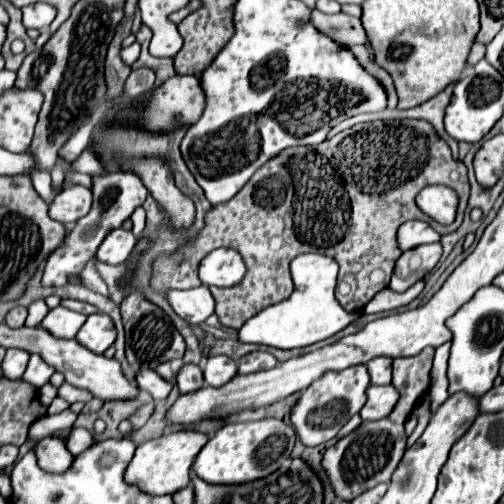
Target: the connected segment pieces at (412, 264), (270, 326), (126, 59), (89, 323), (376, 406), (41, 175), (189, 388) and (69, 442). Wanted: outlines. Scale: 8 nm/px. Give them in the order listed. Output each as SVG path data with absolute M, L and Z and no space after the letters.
M440 242L422 244L422 246L416 246L416 248L404 252L396 260L388 288L392 288L394 292L406 292L414 282L424 278L438 264L440 256L442 256Z
M300 254L291 261L290 272L294 280L294 294L288 300L268 306L256 316L252 316L238 332L242 342L264 344L284 350L304 348L334 336L356 320L356 314L348 314L334 298L338 264L332 258L322 254Z
M134 42L132 46L122 48L120 58L122 58L122 62L124 62L126 66L132 66L132 64L138 60L138 54L140 54L140 44L138 44L138 42Z
M102 312L90 314L88 320L84 322L84 326L78 330L76 340L84 348L88 348L96 354L102 354L116 340L116 330L114 330L114 324L112 324L110 316L102 314Z
M370 386L366 394L368 394L368 400L360 410L362 420L382 420L390 416L392 408L400 398L394 386Z
M34 170L32 174L28 172L28 176L30 176L30 180L32 180L32 184L34 184L34 190L46 200L46 202L50 202L56 194L52 192L52 188L50 188L50 174L48 172L44 172L44 170Z
M186 364L180 372L178 372L178 388L180 388L180 394L188 394L188 392L196 392L204 386L204 376L202 376L202 370L200 366L196 364Z
M72 426L72 430L68 432L68 436L64 438L64 444L68 448L68 452L72 452L74 456L78 456L80 452L84 452L88 446L94 444L92 434L86 428L76 428Z

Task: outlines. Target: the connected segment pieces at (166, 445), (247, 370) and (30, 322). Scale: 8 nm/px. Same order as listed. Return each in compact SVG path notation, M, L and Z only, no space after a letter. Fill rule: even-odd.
M170 432L170 434L162 434L160 438L146 440L136 446L136 452L124 472L124 480L126 484L132 484L152 496L174 494L188 486L190 466L206 442L208 436L200 432Z
M250 352L238 362L238 374L252 374L260 370L270 370L278 364L278 360L270 352Z
M37 300L30 304L27 308L28 316L25 322L26 327L37 327L48 313L48 306L44 300Z

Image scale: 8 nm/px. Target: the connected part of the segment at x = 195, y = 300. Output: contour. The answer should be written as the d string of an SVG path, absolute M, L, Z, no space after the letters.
M208 288L194 290L170 290L166 292L166 302L172 310L188 324L202 324L214 314L214 298Z

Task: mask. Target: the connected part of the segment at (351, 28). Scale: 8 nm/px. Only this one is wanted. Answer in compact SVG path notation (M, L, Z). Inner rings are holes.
M312 10L312 24L316 24L316 28L320 28L320 32L324 32L326 36L332 36L336 44L344 44L346 48L354 44L368 44L360 20L344 12L322 14L318 10Z

